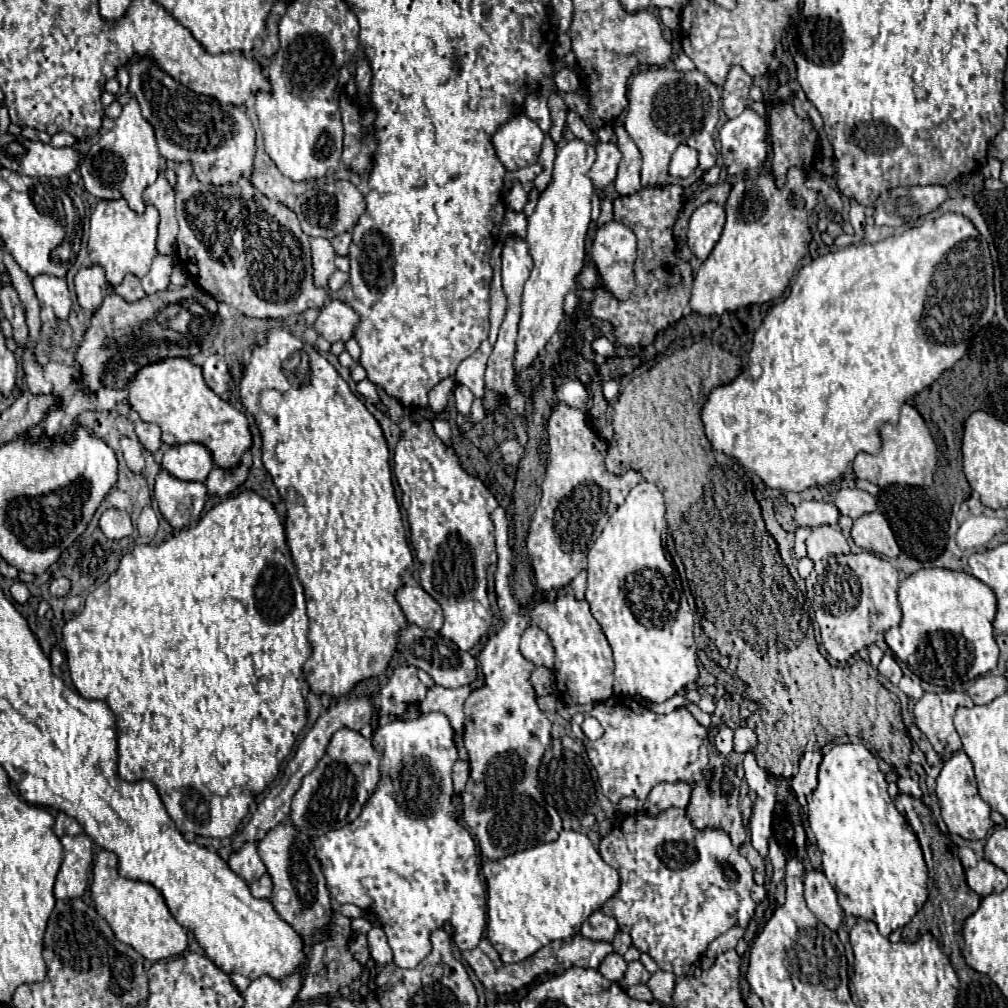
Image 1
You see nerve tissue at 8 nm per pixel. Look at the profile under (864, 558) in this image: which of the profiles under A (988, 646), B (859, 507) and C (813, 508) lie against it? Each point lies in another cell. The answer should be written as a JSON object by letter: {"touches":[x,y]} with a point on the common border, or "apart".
{"A":{"touches":[899,606]},"B":"apart","C":"apart"}

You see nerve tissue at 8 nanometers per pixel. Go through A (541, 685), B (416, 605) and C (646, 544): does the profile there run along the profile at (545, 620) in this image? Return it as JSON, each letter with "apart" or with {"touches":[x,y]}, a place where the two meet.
{"A":{"touches":[554,681]},"B":"apart","C":{"touches":[606,639]}}

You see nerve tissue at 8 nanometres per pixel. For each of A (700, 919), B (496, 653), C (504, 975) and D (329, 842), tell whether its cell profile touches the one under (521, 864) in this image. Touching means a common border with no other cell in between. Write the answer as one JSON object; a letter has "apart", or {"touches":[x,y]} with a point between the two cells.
{"A":{"touches":[618,877]},"B":{"touches":[523,849]},"C":{"touches":[529,955]},"D":{"touches":[486,896]}}

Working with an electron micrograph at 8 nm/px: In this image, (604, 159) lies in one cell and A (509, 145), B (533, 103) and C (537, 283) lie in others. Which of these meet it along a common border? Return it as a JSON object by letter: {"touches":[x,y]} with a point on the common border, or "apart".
{"A":"apart","B":"apart","C":{"touches":[590,177]}}

